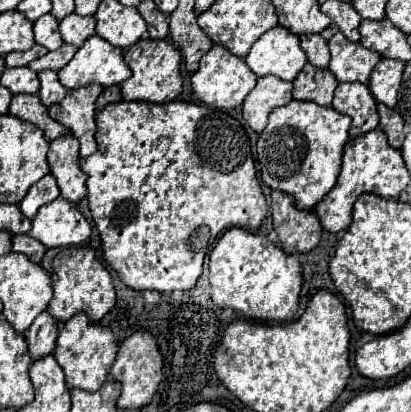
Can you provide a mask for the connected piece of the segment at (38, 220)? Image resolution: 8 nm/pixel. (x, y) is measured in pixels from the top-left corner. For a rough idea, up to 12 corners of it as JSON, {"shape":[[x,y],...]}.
{"shape":[[59,197],[37,211],[29,235],[45,249],[85,243],[91,225]]}

